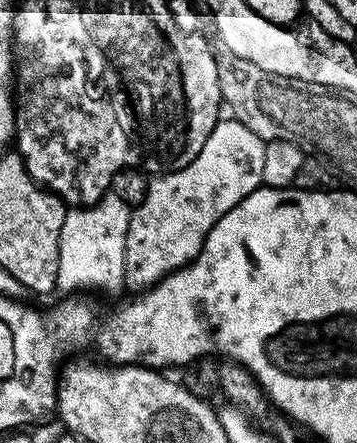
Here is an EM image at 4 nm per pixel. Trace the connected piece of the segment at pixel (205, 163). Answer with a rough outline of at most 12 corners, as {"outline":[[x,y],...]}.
{"outline":[[223,118],[150,179],[124,245],[138,293],[197,259],[263,186],[267,140]]}

